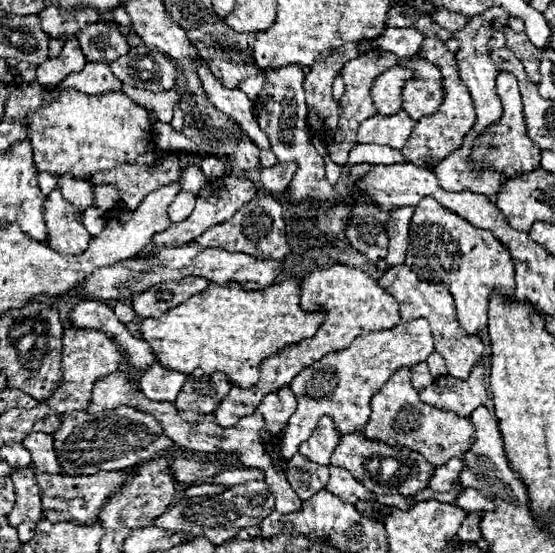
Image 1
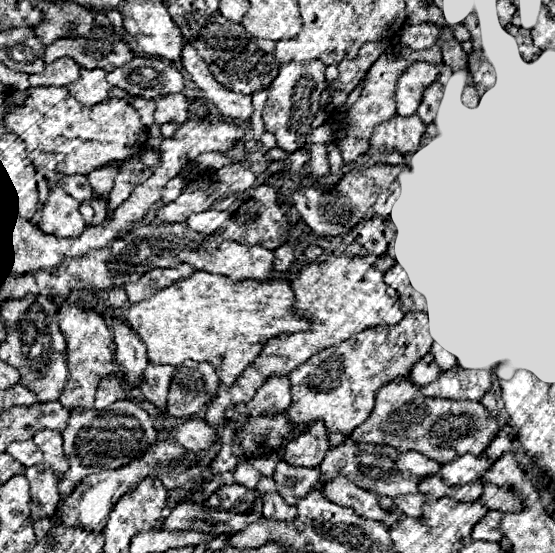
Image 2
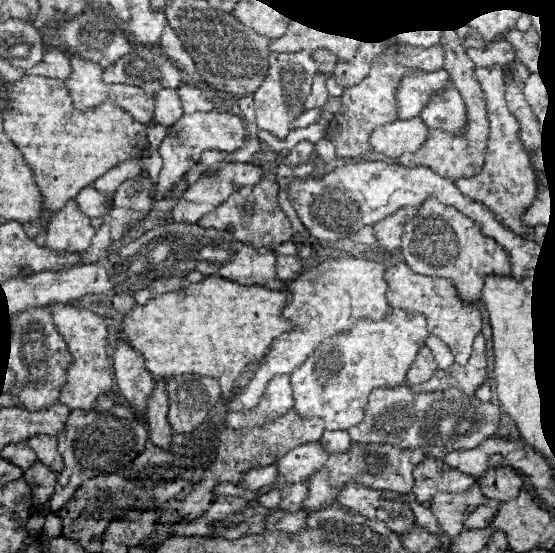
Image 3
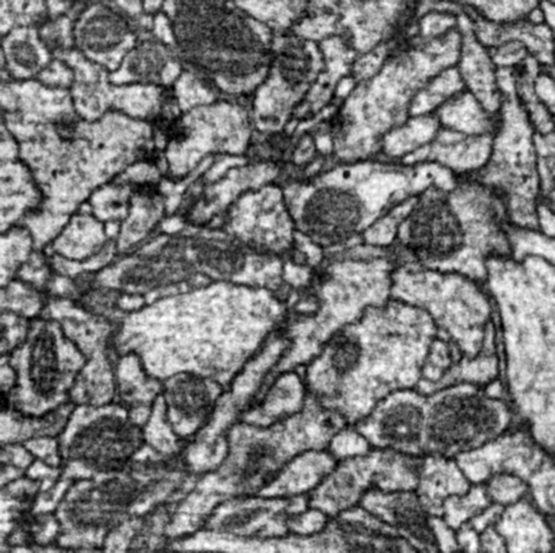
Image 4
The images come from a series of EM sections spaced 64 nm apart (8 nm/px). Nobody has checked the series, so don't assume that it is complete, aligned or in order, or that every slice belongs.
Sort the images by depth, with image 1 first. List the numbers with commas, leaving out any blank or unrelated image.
1, 2, 3, 4

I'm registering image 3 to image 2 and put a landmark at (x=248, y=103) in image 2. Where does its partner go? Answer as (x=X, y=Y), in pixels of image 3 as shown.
(x=240, y=97)

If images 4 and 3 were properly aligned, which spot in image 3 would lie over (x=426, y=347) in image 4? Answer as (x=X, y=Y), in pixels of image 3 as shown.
(x=414, y=350)

